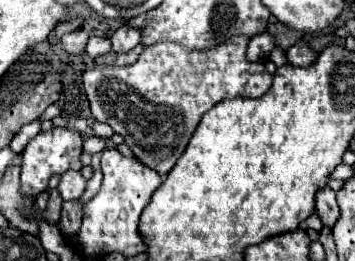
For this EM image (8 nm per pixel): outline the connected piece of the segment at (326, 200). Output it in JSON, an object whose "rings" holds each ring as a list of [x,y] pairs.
{"rings":[[[325,187],[317,193],[317,205],[315,205],[323,225],[333,227],[335,221],[339,219],[339,205],[335,201],[335,193],[331,191],[331,187]]]}

